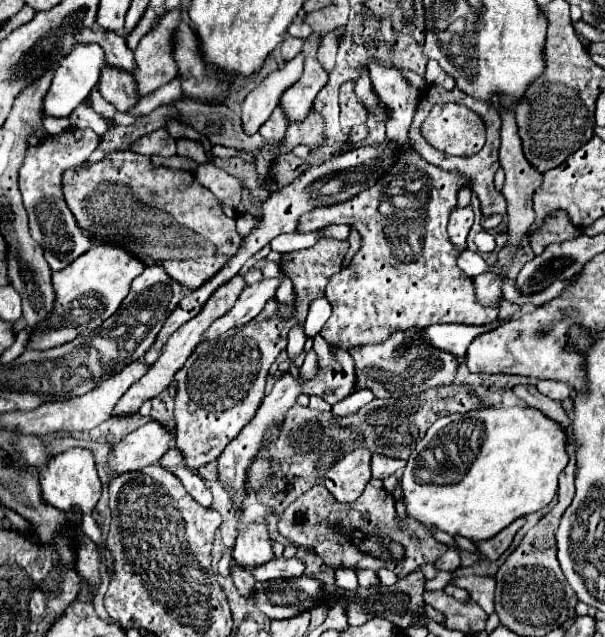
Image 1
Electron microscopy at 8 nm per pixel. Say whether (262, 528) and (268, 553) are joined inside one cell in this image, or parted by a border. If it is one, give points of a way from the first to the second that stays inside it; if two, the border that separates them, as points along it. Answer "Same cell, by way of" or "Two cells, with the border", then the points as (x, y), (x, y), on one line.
Same cell, by way of (255, 540)

